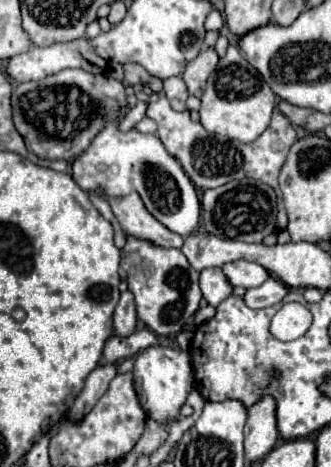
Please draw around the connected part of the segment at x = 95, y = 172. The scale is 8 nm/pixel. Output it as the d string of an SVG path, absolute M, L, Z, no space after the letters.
M113 120L101 134L97 134L89 150L75 158L73 178L83 190L93 190L95 194L105 192L107 196L125 196L131 190L137 190L147 210L175 234L185 236L199 226L201 204L197 190L181 164L165 150L155 134L141 134L137 130L119 134L117 120Z

